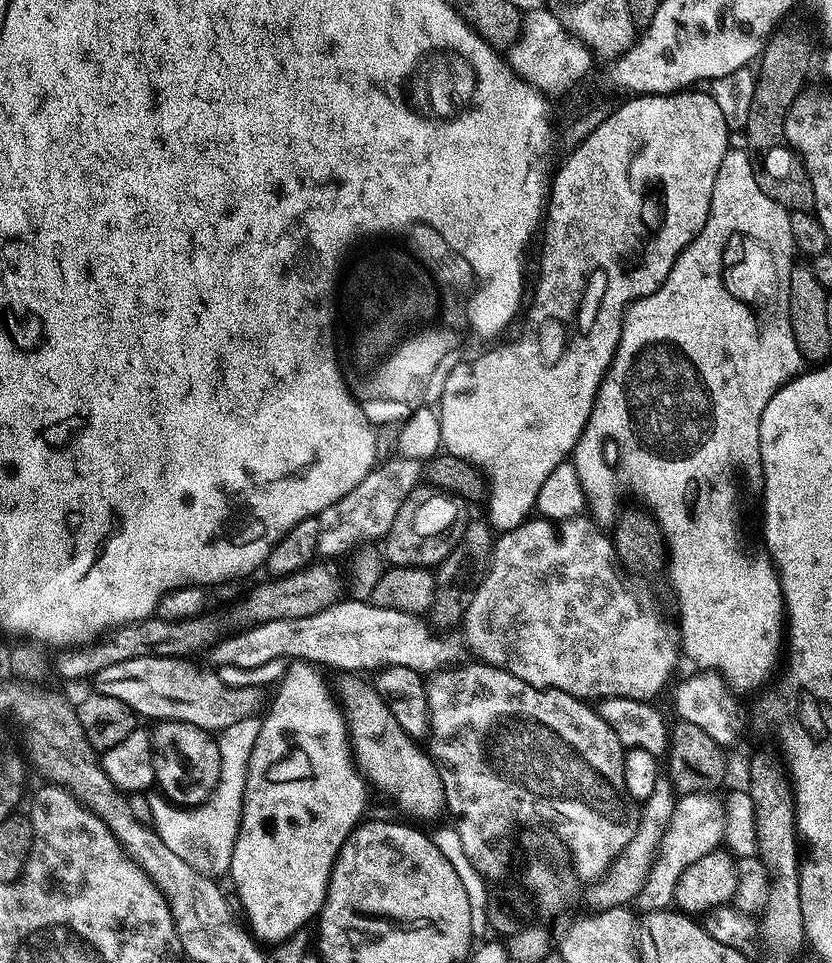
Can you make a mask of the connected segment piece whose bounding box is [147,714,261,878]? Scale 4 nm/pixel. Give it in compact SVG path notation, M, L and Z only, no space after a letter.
M253 714L235 723L234 726L222 729L218 734L218 743L220 746L220 782L207 806L200 806L195 810L189 810L183 806L177 806L169 802L160 794L155 794L156 796L149 795L147 797L147 799L149 798L148 808L152 811L152 819L150 820L157 834L161 836L166 846L174 850L179 858L182 858L187 865L192 866L198 874L213 878L221 878L220 876L227 877L229 875L230 858L234 858L234 846L240 833L240 819L243 816L244 787L246 786L246 778L248 777L248 763L251 760L254 744L258 742L260 721L261 717Z

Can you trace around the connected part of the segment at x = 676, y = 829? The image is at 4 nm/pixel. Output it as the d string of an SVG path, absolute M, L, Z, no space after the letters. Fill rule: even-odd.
M695 792L689 796L681 795L677 799L676 809L660 844L656 862L634 901L641 913L665 911L673 903L676 883L682 878L686 868L694 866L694 862L717 851L724 844L728 814L725 801L718 797L716 792Z

